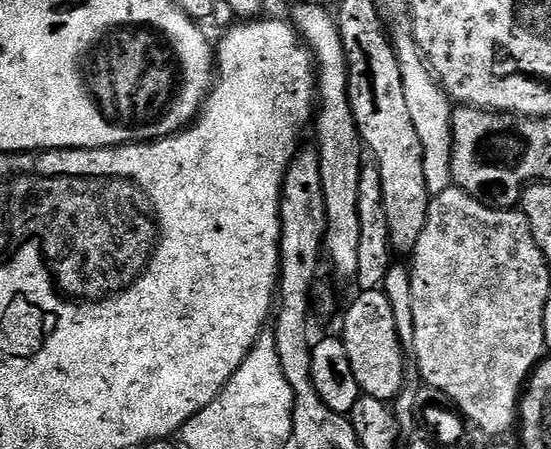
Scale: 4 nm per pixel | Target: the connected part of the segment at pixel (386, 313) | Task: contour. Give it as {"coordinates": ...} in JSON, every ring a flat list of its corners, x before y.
{"coordinates":[[380,289,359,291,356,296,343,319,341,338,345,345,345,353,349,353,349,362,353,364,353,373,357,377,360,392,377,401,390,404,398,399,408,382,409,355,401,345,401,337,397,333,397,320,393,318,393,305,389,305,387,294]]}

